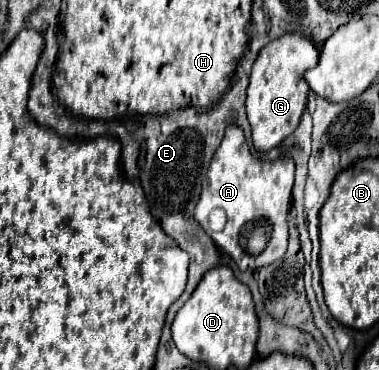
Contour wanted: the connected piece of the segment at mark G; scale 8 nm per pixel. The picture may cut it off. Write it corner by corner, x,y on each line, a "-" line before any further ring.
287,33
261,49
247,87
247,117
253,127
255,149
269,151
297,129
309,95
309,83
303,79
303,73
315,67
317,61
319,51
299,33

